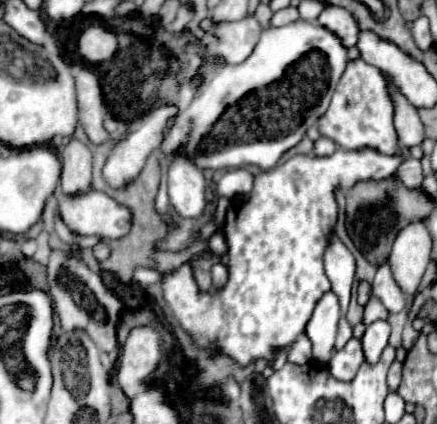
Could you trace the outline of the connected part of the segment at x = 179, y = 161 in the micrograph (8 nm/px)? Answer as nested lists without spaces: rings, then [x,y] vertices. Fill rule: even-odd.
[[[175,155],[167,173],[169,201],[181,217],[201,217],[207,205],[203,171],[193,165],[185,155]]]

